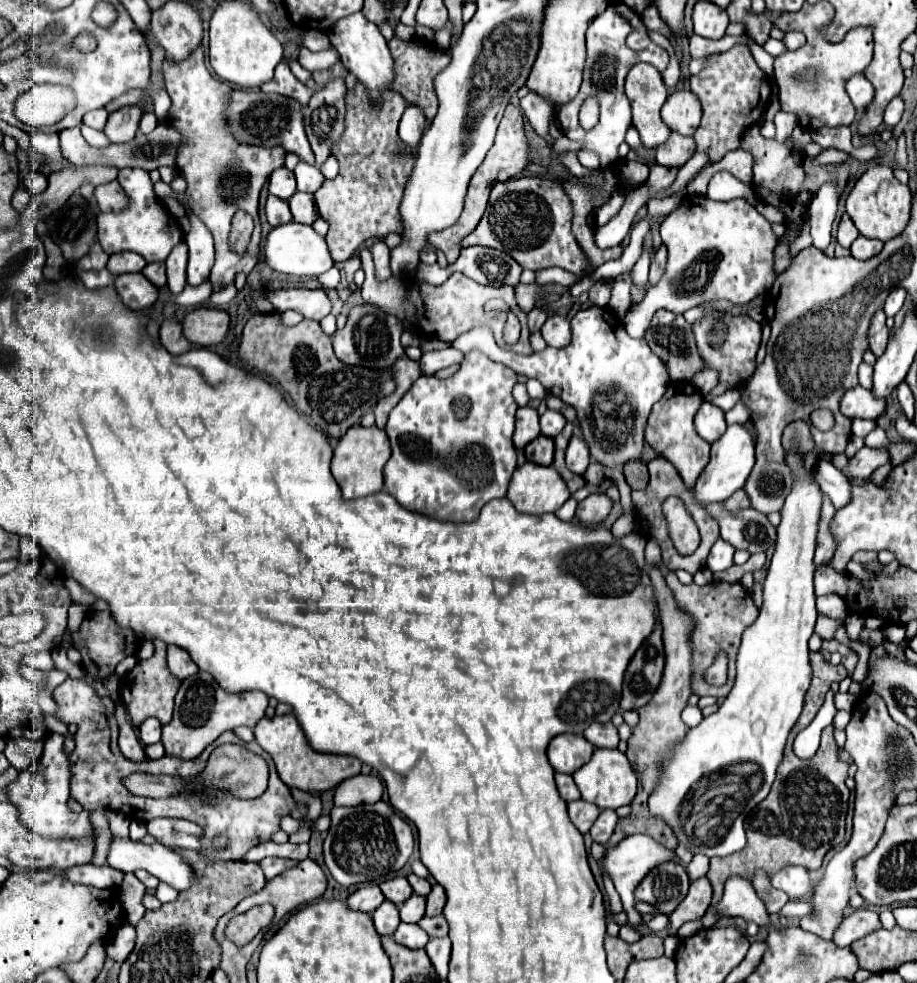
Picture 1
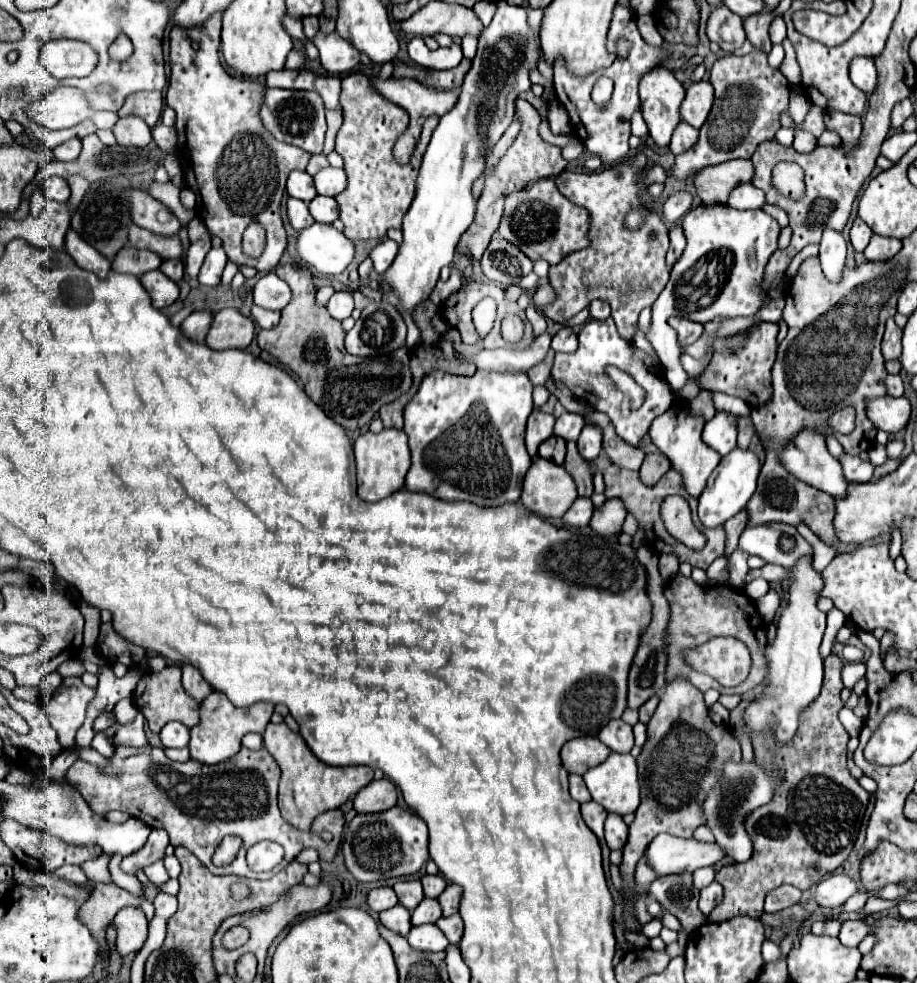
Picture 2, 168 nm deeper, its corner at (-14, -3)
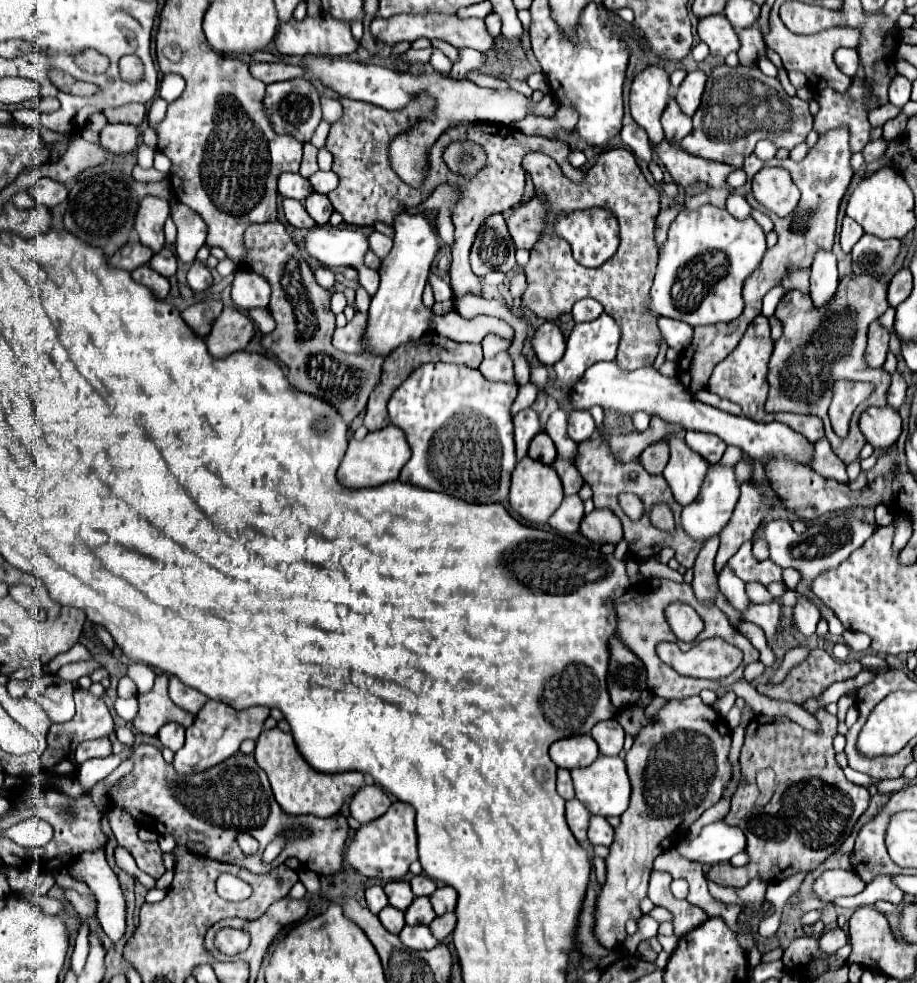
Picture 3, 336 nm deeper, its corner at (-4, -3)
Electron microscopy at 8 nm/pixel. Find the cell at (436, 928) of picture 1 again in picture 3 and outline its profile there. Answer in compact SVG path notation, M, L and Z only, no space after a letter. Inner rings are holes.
M443 914L443 916L437 916L437 918L429 924L429 928L431 928L431 934L433 934L439 942L443 942L443 940L453 932L455 924L457 924L455 914Z

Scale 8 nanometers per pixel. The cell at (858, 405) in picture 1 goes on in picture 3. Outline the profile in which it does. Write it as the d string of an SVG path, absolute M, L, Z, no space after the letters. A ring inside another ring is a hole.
M889 406L867 408L861 414L859 426L867 444L871 444L875 450L889 450L901 436L901 416Z

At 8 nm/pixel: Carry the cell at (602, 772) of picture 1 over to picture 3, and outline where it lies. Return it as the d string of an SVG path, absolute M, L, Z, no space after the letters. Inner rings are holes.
M599 756L591 766L587 768L573 768L571 770L571 778L573 778L573 786L575 786L575 798L585 804L585 808L595 814L595 816L621 816L627 806L629 806L629 794L631 794L631 786L629 786L629 776L625 770L625 762L615 756Z

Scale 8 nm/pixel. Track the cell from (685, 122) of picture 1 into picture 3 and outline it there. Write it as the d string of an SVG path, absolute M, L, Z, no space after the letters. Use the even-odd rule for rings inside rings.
M701 70L689 72L687 78L681 82L675 98L677 98L681 110L683 110L687 116L693 116L695 110L699 108L705 82L707 82L707 76L705 76L705 72L701 72Z

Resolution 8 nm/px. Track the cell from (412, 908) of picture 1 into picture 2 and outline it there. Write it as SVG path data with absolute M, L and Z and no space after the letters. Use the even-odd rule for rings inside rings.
M425 898L421 900L421 904L413 910L411 914L411 924L413 926L421 926L421 924L431 924L437 922L441 918L441 906L437 900L433 898Z

